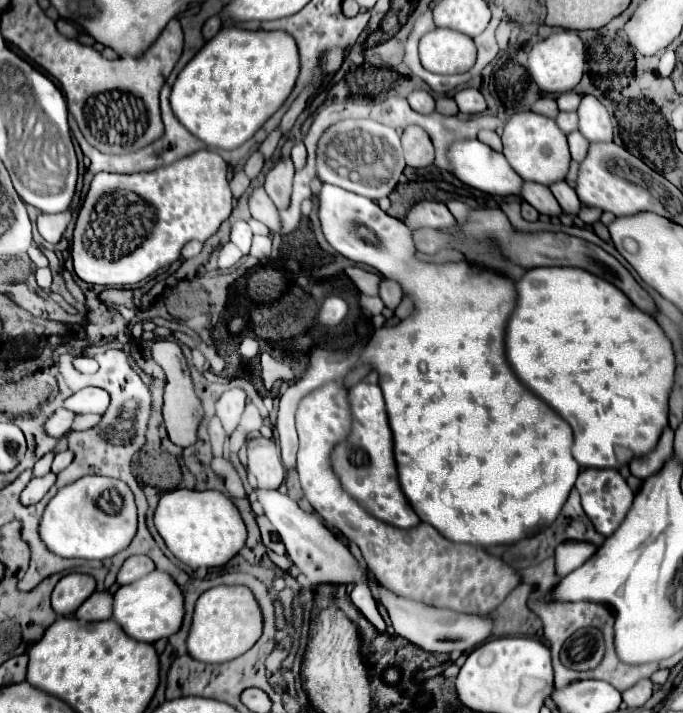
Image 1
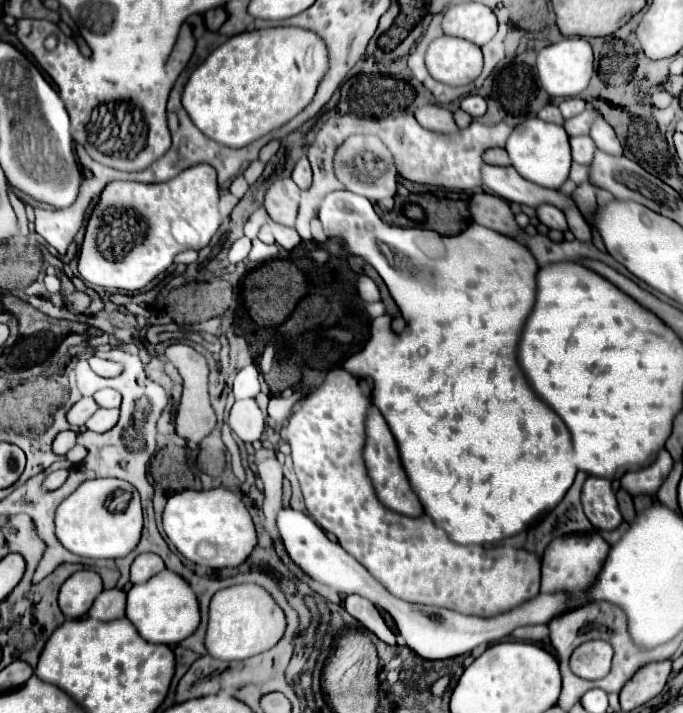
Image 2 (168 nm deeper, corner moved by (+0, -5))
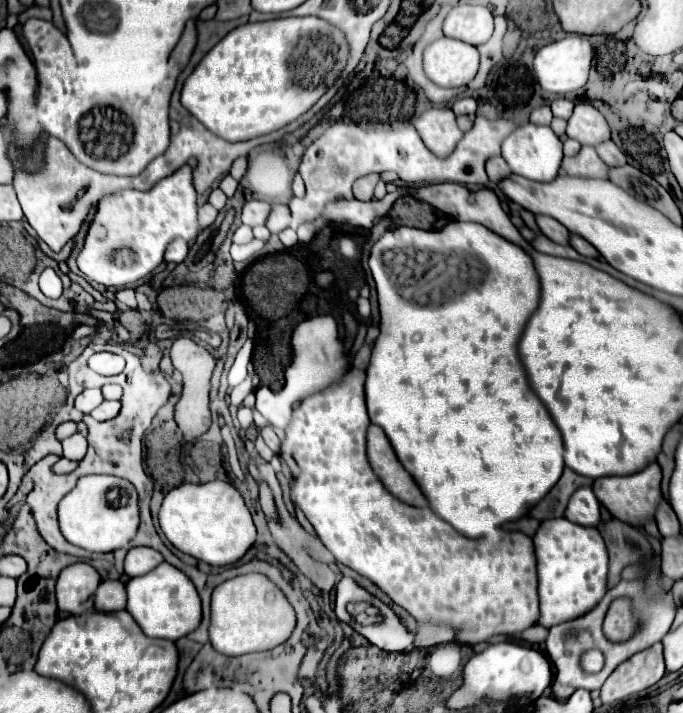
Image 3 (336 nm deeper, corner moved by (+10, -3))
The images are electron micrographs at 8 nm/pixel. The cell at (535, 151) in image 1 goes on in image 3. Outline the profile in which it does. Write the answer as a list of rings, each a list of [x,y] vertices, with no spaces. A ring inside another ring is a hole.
[[[523,124],[515,132],[511,132],[503,140],[503,154],[505,162],[513,170],[513,174],[519,174],[523,178],[535,180],[535,182],[551,182],[557,176],[557,170],[563,160],[561,140],[551,132],[549,126],[535,126],[535,124]]]

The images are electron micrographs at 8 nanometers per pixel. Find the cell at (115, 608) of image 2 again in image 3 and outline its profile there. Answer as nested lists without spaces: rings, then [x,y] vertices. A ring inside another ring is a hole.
[[[105,580],[95,594],[95,610],[117,612],[127,606],[127,590],[119,580]]]

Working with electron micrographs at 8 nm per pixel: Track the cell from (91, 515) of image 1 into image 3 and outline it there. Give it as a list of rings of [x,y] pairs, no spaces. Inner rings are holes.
[[[109,474],[81,476],[77,486],[59,502],[59,526],[63,536],[89,552],[113,552],[123,548],[137,534],[139,498],[133,484]]]

